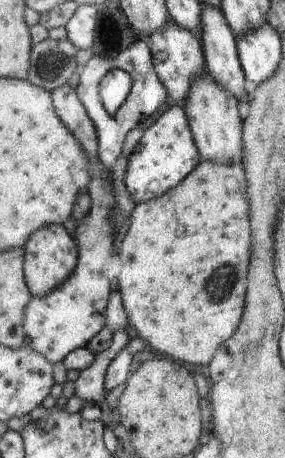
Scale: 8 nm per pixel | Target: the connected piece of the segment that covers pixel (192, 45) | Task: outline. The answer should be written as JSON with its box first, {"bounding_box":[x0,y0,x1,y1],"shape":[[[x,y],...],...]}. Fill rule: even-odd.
{"bounding_box":[147,20,203,104],"shape":[[[169,20],[169,26],[163,27],[161,31],[151,31],[147,34],[151,39],[151,48],[154,53],[154,65],[161,77],[163,84],[167,87],[167,92],[177,104],[182,104],[187,100],[191,90],[193,80],[198,78],[199,72],[203,70],[203,50],[199,40],[191,34],[191,31],[181,28],[179,25]]]}

